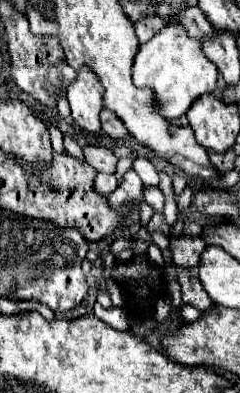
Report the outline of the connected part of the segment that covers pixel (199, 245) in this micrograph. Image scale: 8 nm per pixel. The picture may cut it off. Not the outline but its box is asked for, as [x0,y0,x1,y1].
[171,236,205,268]

